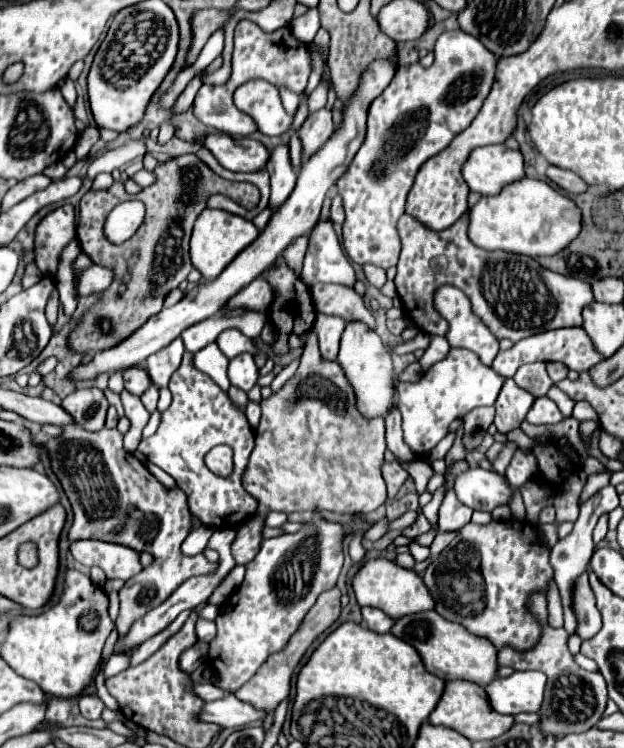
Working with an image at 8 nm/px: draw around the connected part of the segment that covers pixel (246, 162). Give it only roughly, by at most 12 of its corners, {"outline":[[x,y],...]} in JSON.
{"outline":[[252,138],[200,142],[232,172],[266,168],[270,150]]}

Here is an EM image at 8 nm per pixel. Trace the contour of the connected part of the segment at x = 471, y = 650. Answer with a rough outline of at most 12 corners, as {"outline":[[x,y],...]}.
{"outline":[[438,612],[390,630],[438,678],[496,680],[496,646]]}

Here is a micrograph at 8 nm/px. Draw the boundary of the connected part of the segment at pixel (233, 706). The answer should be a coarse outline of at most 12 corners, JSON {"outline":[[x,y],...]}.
{"outline":[[234,694],[208,702],[200,718],[238,728],[266,716]]}

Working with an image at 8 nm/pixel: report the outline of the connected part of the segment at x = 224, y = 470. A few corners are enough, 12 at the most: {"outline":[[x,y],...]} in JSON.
{"outline":[[216,446],[205,456],[215,474],[229,476],[233,469],[230,446]]}

